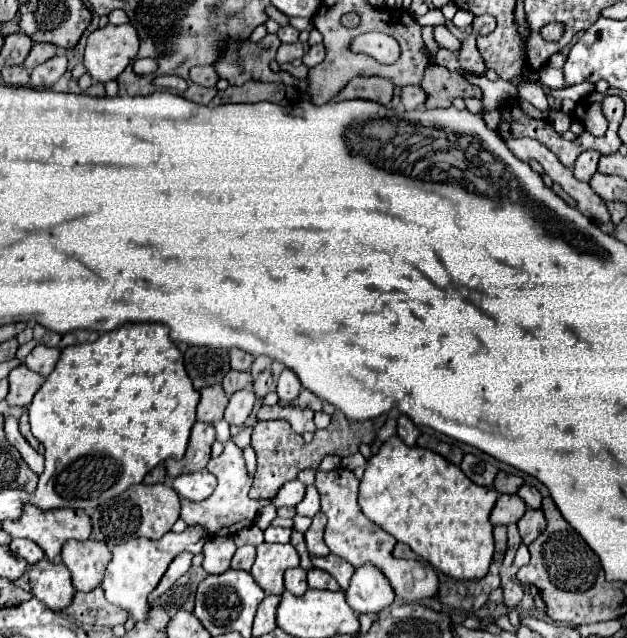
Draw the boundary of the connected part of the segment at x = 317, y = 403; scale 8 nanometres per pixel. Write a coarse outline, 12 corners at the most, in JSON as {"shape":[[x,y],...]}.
{"shape":[[302,390],[292,402],[298,408],[322,410],[322,400],[318,400],[310,390]]}

